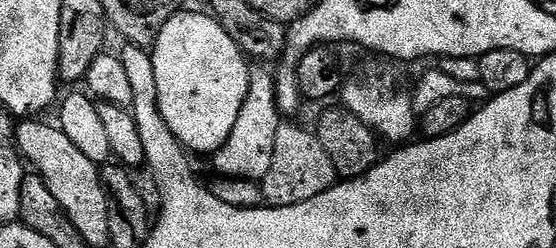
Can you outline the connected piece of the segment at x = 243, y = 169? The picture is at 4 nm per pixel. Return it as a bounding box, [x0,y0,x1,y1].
[213,70,281,180]

